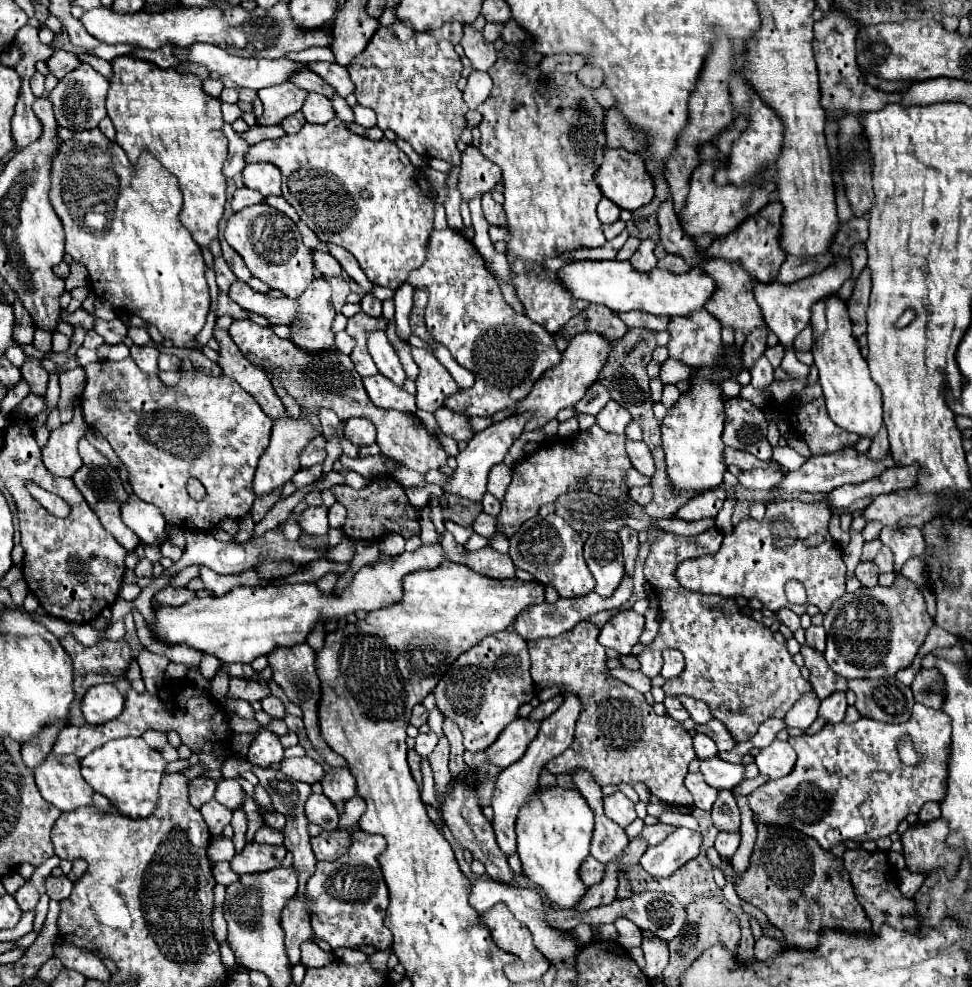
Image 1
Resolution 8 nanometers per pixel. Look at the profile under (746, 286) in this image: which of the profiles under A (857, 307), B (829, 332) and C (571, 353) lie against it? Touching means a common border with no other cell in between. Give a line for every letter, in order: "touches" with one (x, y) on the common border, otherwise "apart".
A: apart
B: apart
C: apart

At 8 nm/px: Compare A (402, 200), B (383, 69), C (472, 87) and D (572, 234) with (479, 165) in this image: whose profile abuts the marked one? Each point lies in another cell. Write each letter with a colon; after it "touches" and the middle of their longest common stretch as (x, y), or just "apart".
A: apart
B: touches (460, 170)
C: apart
D: touches (492, 162)

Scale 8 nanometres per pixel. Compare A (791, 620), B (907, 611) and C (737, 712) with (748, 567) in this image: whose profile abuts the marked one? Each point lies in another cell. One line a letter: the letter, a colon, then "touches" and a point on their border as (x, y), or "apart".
A: touches (789, 608)
B: touches (833, 602)
C: touches (695, 590)

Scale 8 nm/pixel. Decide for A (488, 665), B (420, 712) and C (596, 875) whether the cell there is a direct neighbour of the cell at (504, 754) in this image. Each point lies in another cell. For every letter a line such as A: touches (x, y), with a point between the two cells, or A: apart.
A: touches (501, 732)
B: apart
C: apart

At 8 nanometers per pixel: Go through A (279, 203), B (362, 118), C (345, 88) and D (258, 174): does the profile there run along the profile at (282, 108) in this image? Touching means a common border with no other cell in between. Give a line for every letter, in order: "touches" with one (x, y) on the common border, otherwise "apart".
A: apart
B: apart
C: apart
D: apart

